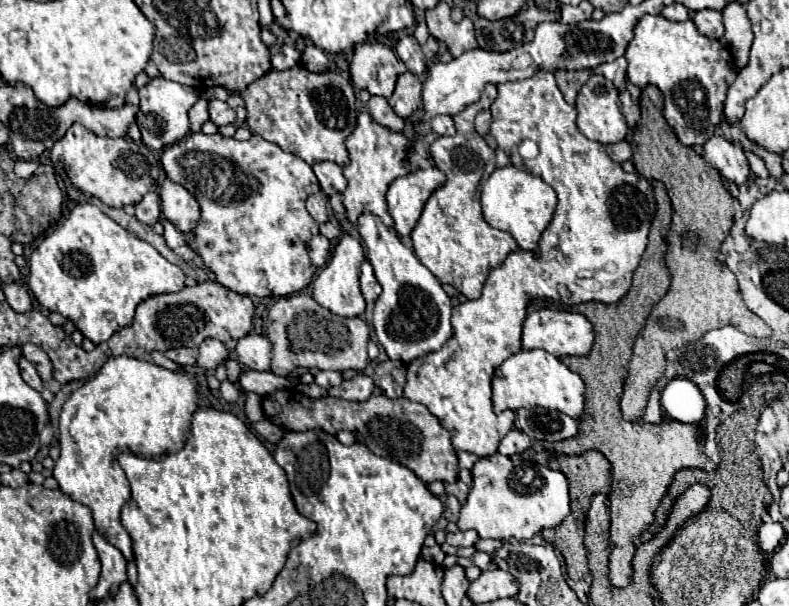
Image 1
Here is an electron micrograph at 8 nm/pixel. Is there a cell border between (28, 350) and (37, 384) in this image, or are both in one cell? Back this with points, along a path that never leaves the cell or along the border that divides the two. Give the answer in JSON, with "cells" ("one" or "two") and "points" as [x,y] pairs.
{"cells":"two","points":[[22,356],[34,365],[40,378],[45,383]]}

